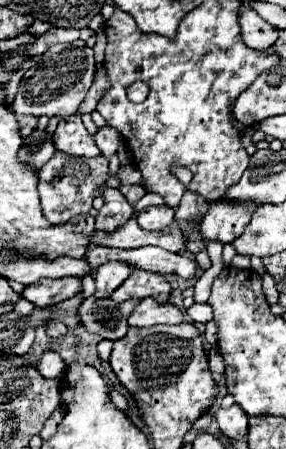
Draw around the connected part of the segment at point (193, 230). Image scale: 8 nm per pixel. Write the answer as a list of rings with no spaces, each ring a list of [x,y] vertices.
[[[185,192],[181,204],[177,206],[175,212],[175,220],[183,230],[183,238],[187,242],[195,240],[195,242],[205,242],[203,234],[201,234],[201,218],[207,214],[209,204],[205,204],[205,200],[201,200],[201,196],[197,196],[195,192]]]

